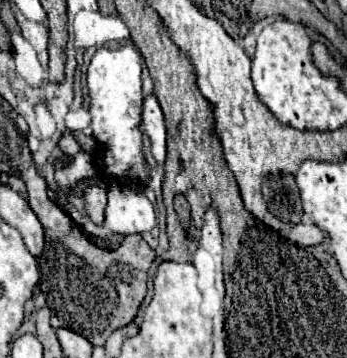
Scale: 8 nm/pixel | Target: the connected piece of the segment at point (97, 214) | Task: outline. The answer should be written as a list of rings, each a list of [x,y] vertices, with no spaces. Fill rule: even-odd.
[[[87,186],[85,194],[83,194],[83,200],[85,200],[87,216],[91,216],[91,220],[95,224],[101,224],[103,222],[105,204],[107,204],[107,192],[105,192],[105,188],[101,188],[101,186]]]

